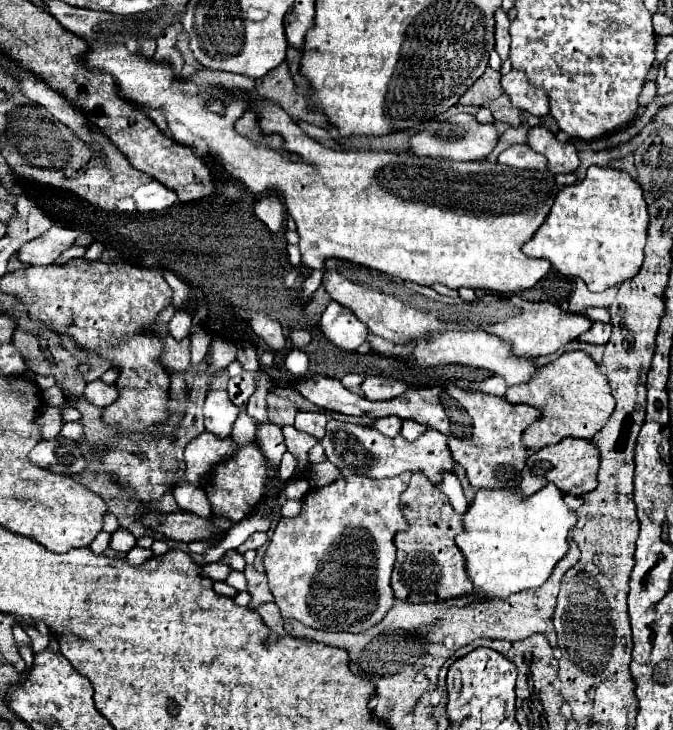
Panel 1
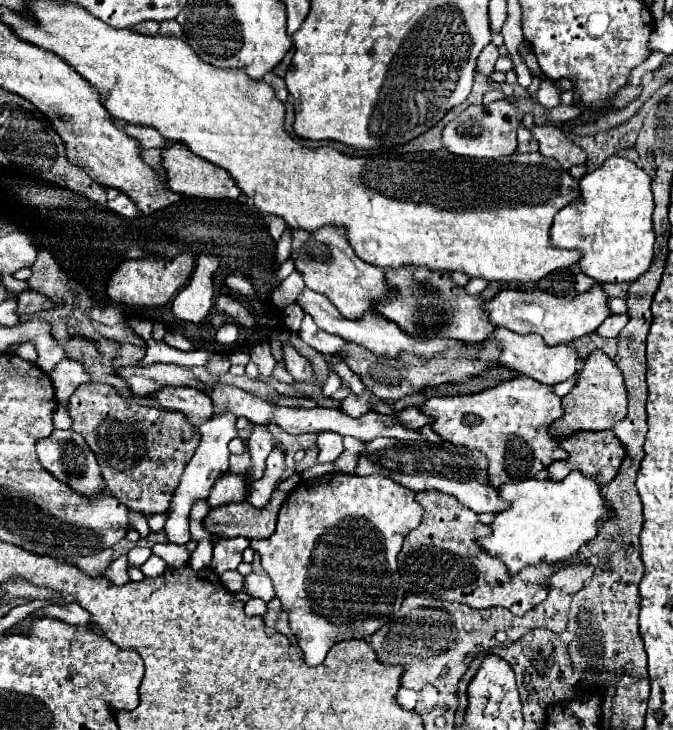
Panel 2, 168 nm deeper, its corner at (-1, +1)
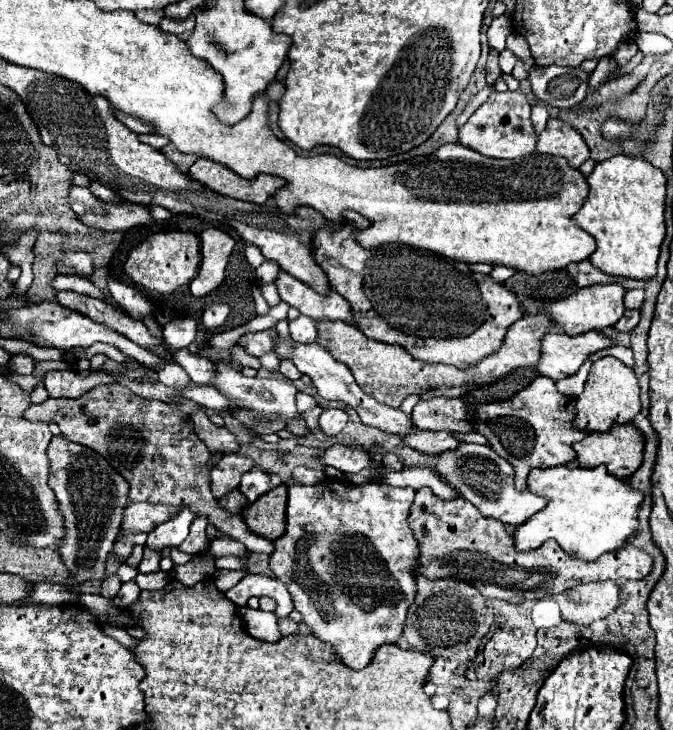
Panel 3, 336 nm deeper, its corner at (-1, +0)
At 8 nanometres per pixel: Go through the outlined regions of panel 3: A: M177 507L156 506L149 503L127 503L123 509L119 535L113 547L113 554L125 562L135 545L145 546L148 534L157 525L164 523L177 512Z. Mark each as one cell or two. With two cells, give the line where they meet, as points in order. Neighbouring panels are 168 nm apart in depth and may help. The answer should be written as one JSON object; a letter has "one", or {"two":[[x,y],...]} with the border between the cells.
{"A":{"two":[[119,534],[139,532],[147,534]]}}

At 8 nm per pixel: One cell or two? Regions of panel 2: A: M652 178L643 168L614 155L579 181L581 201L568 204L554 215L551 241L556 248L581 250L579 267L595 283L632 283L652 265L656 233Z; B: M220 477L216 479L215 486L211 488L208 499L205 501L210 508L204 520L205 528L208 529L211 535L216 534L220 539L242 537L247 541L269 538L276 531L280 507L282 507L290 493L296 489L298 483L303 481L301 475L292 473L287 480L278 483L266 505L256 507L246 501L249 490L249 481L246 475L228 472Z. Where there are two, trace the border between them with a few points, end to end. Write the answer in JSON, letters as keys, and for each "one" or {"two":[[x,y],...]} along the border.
{"A":"one","B":{"two":[[245,501],[230,502],[210,509]]}}

